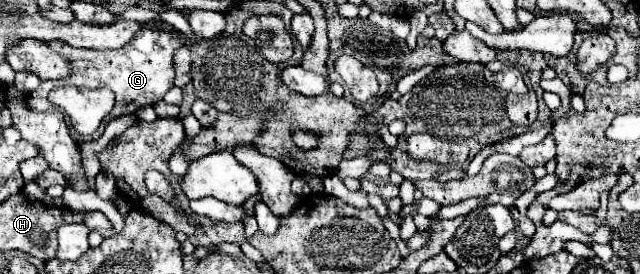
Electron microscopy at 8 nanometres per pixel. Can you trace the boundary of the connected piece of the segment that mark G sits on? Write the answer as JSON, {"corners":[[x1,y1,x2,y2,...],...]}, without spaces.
{"corners":[[143,24,139,32,139,46,133,42,125,44,117,50,83,50,71,48,69,44,61,44,59,40,49,42,49,48,55,50,69,62,71,74,61,80,43,80,39,88,25,96,25,104,35,112,47,110,47,94,57,86,81,86,81,88,109,88,115,92,115,108,113,118,135,114,139,106,151,106,159,102,169,88,173,88,173,52,181,48,181,34,157,32,151,24]]}

